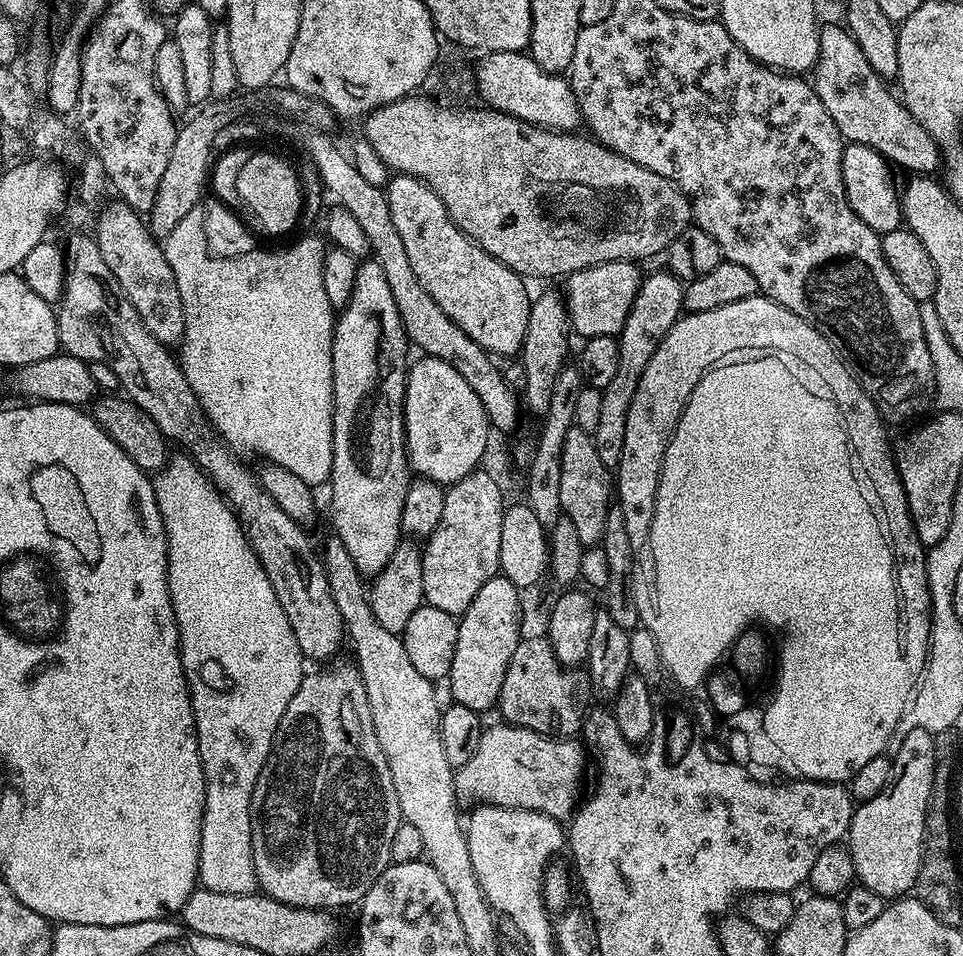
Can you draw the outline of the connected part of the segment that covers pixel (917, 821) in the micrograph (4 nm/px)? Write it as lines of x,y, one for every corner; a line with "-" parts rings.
915,728
902,738
900,744
895,745
891,753
892,769
889,780
874,794
874,798
855,805
852,821
848,827
846,846
854,858
856,880
863,887
874,890
874,894
885,898
904,898
916,887
918,870
920,869
920,854
924,851
924,823
928,813
930,794
936,777
936,749
937,737
933,733

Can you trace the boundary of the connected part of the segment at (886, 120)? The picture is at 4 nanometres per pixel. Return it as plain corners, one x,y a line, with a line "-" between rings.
828,24
820,28
820,56
814,69
814,87
841,137
849,144
870,146
897,169
905,168
908,174
932,174
936,167
937,171
942,157
934,138
926,134
895,95
888,93
889,85
881,80
870,62
866,62
847,27
839,27

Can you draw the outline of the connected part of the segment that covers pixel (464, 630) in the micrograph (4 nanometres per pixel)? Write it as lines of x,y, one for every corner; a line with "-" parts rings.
497,575
474,594
474,602
458,620
458,646
454,650
454,662
446,677
446,685
452,691
451,699
481,714
487,708
497,707
502,678
506,678
506,666
520,635
520,589
506,577

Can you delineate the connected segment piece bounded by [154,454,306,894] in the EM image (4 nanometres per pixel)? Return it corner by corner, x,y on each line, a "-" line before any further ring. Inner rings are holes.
173,455
168,463
155,473
154,483
156,497
158,498
158,510
162,514
164,533
168,543
168,589
174,606
174,618
178,622
178,634
180,635
180,661
184,667
184,673
188,679
188,688
192,691
192,713
196,719
196,737
198,738
198,750
200,761
204,771
204,821
202,822
202,834
200,835
200,874
199,883
203,887
214,890
218,894
253,894
258,885
254,874
254,854
252,853
252,823
250,822
250,810
252,809
252,795
254,786
258,782
258,774
262,774
262,766
268,761
268,755
272,749
272,740
278,730
278,722
282,722
282,714
286,714
286,706
290,706
290,698
298,690
298,686
304,681
306,675
306,657
300,652
298,638
294,638
294,630
290,630
290,618
284,616
282,606
274,594
274,586
268,584
266,570
258,562
254,550
248,545
248,538
244,535
244,529
235,512
222,499
216,487
204,474
204,469
196,465
191,455

